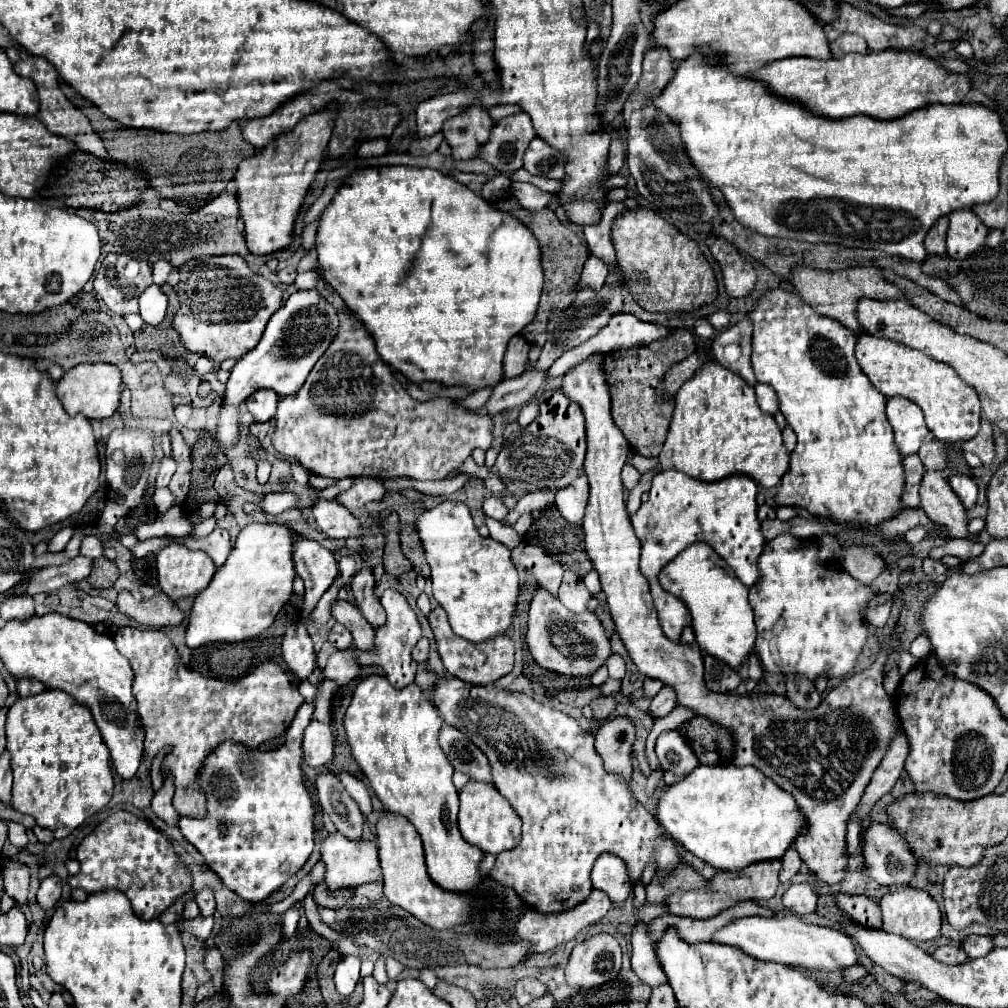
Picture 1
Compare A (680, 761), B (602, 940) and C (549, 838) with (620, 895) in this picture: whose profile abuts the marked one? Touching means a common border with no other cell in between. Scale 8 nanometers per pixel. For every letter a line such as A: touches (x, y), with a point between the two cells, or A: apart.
A: apart
B: apart
C: touches (619, 859)

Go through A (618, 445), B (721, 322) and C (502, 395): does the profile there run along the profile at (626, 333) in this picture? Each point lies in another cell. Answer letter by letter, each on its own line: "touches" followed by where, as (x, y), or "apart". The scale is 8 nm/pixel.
A: touches (581, 362)
B: apart
C: touches (545, 378)

